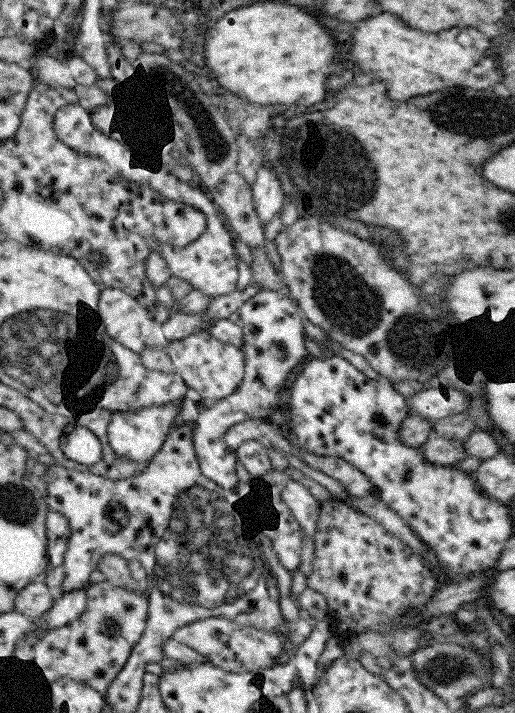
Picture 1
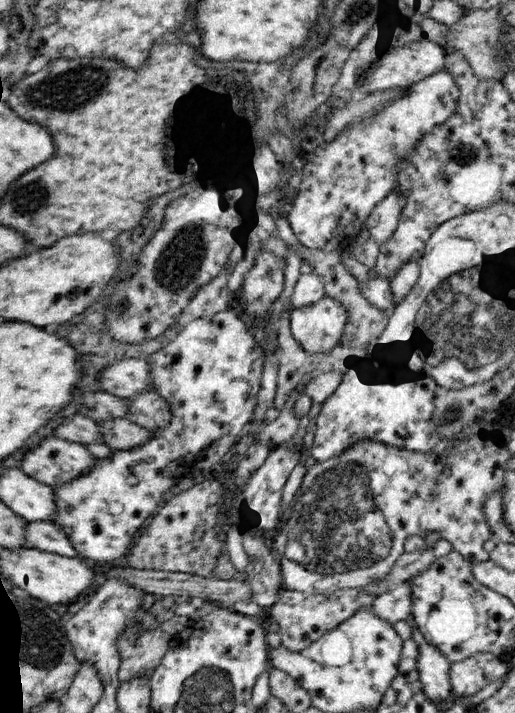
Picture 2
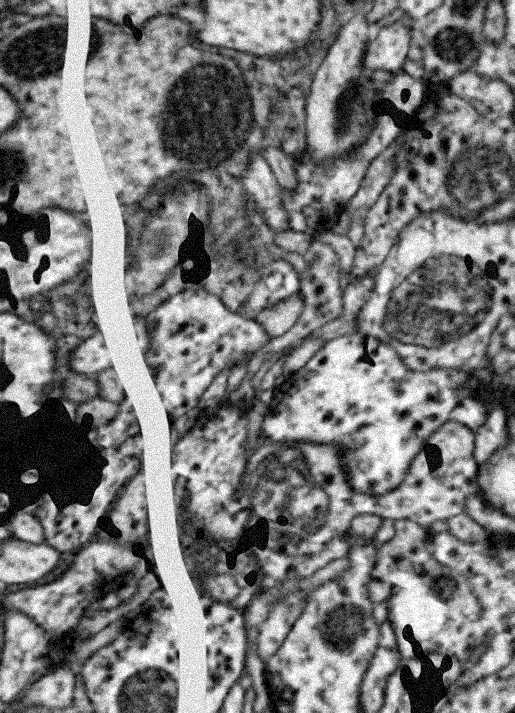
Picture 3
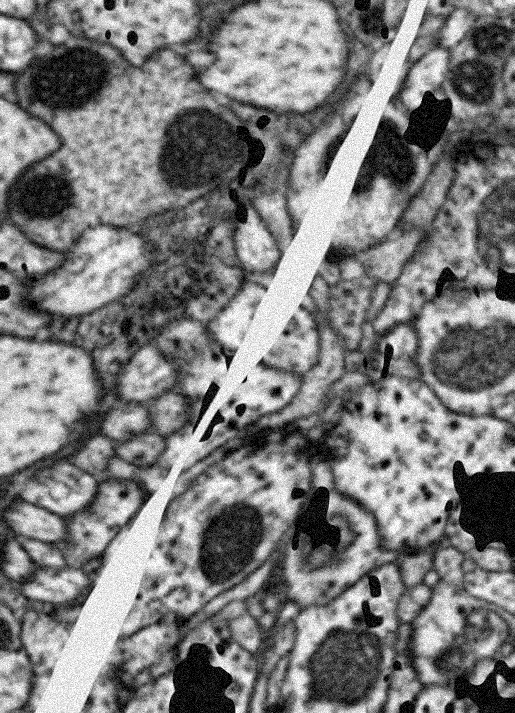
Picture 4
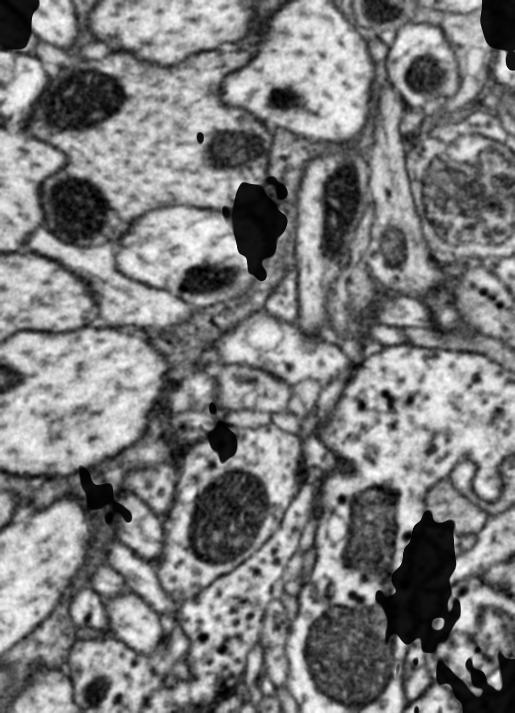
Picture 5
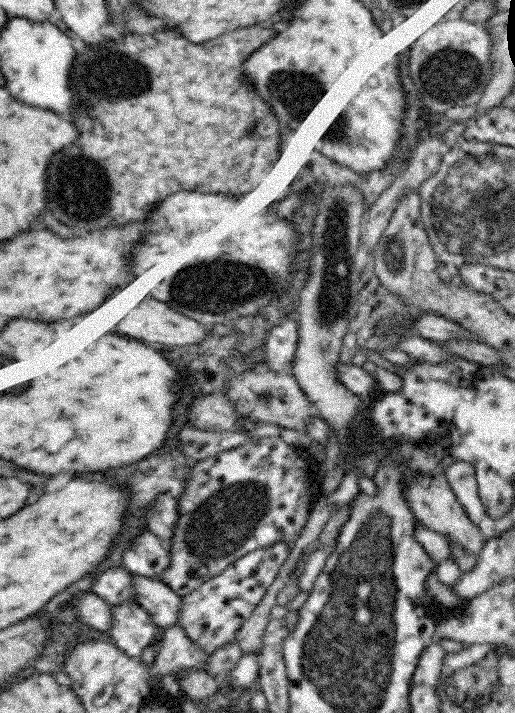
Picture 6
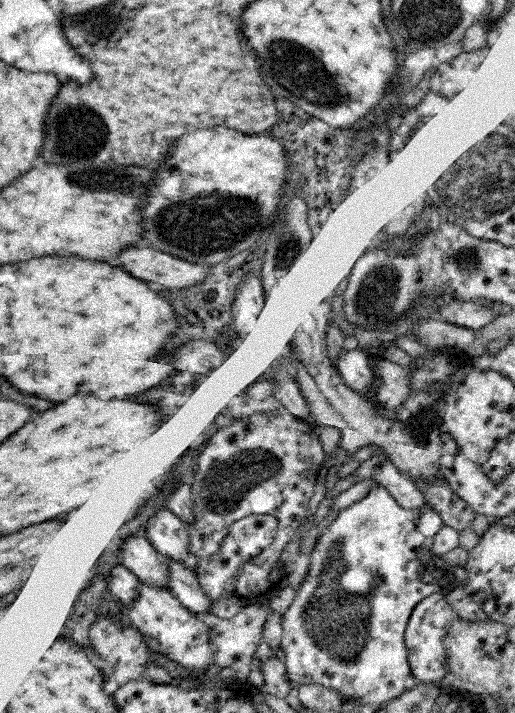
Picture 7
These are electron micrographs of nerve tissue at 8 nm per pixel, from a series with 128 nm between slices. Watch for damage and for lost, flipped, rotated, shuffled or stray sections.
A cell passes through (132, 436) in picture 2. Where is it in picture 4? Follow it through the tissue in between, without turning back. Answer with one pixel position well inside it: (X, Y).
(140, 453)

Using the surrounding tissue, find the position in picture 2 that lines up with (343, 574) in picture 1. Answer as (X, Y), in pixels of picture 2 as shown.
(213, 539)

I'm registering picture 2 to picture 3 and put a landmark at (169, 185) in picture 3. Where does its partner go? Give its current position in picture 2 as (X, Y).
(188, 202)

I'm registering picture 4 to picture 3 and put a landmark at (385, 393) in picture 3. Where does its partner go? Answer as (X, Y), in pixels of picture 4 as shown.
(423, 437)

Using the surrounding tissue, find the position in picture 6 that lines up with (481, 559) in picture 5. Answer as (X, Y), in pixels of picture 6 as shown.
(481, 583)

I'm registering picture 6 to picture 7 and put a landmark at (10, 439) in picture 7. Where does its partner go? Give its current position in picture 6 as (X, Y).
(28, 514)

